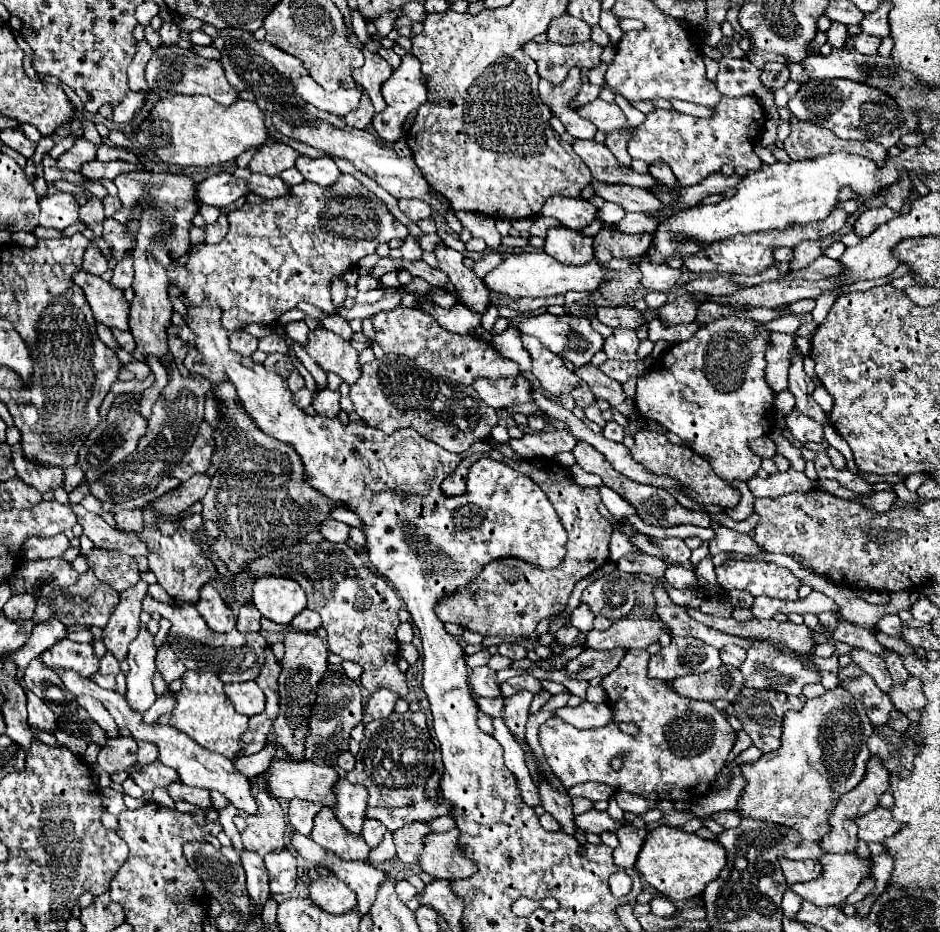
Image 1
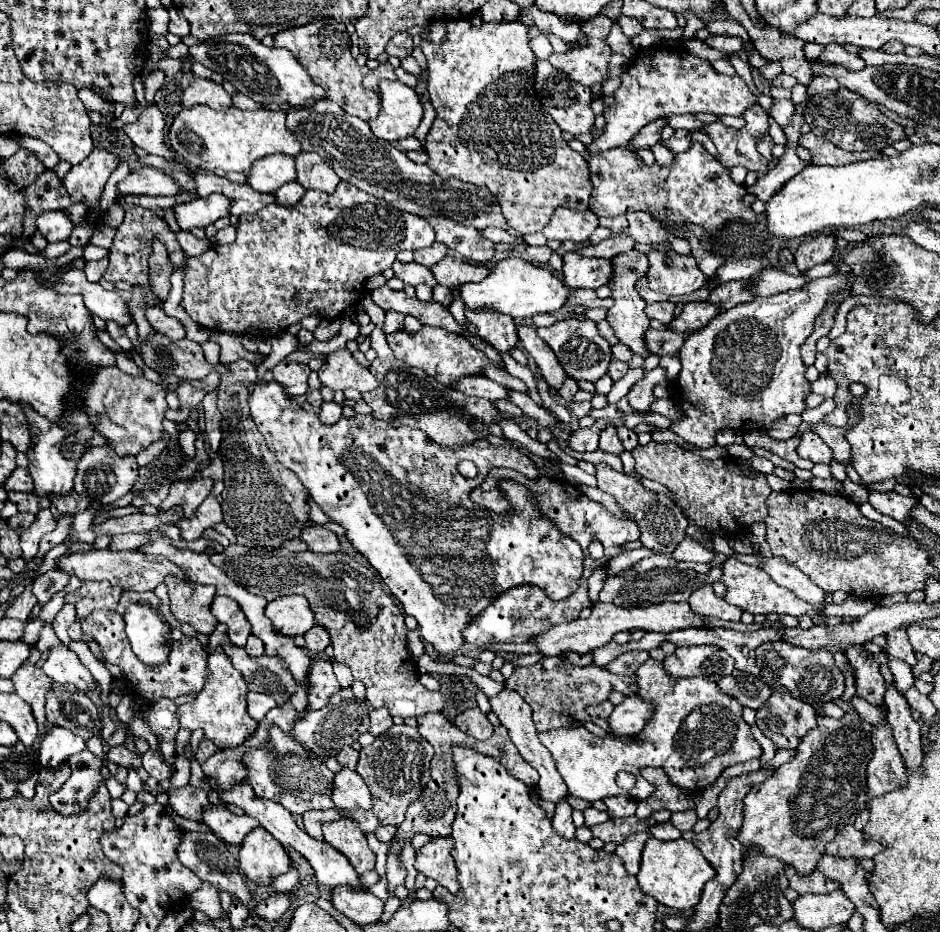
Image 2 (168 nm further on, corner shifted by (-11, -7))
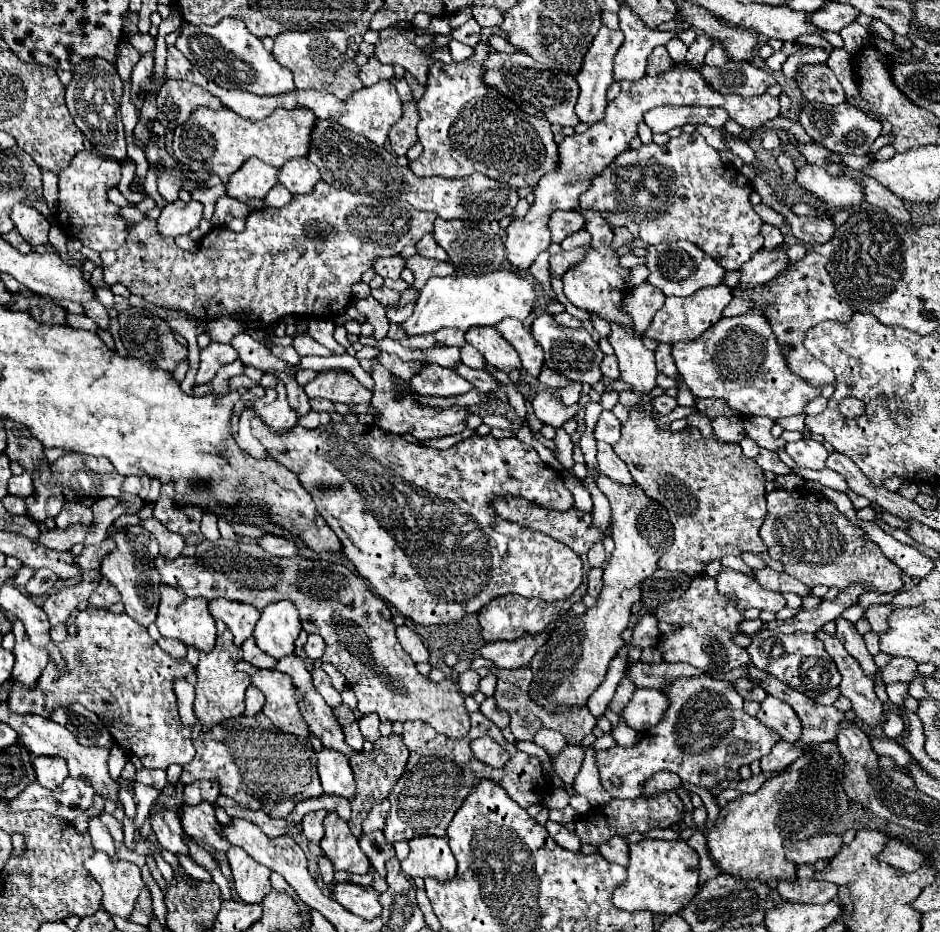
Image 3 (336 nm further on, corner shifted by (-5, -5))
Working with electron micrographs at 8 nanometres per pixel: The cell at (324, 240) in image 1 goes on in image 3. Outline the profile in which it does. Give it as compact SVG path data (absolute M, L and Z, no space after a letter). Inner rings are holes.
M320 182L312 194L302 194L302 196L294 196L292 202L288 206L282 208L258 208L252 210L246 216L246 228L242 232L232 232L228 228L214 228L210 230L198 246L198 252L188 252L182 250L180 246L176 246L174 238L166 238L156 230L156 220L152 218L144 218L142 222L134 222L132 226L128 226L128 238L124 242L124 246L120 246L116 250L116 262L112 266L104 268L104 282L106 284L124 284L132 294L146 298L150 304L164 308L164 310L180 310L186 312L190 316L194 316L200 322L210 322L210 320L218 320L218 318L232 318L238 310L242 310L242 322L250 324L250 326L262 326L262 328L272 328L278 320L282 320L284 316L316 316L316 318L330 318L336 316L340 312L344 312L348 308L348 304L352 302L352 284L360 282L362 272L366 272L368 268L374 266L376 258L384 258L384 256L396 256L404 246L414 246L424 234L428 234L432 230L436 214L430 212L418 212L414 210L410 204L406 202L398 202L394 198L384 198L384 200L376 200L370 194L352 194L348 190L336 190L332 184L328 182Z

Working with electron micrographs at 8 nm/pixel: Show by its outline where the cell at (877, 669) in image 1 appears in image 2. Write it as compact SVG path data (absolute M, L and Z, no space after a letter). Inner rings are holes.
M890 686L884 694L884 702L888 706L888 722L894 730L894 738L906 768L916 774L922 774L922 760L924 760L924 752L920 744L922 732L918 722L910 716L910 706L906 698L900 696L894 686Z

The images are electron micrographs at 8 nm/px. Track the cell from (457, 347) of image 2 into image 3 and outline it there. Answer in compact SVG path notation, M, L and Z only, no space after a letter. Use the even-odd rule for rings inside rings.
M380 352L380 362L396 376L400 376L402 380L412 380L424 366L426 362L420 362L420 360L402 360L400 356L396 354L390 354L390 352Z

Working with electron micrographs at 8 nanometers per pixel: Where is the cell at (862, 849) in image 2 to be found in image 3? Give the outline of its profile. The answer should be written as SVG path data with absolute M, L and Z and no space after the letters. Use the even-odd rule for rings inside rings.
M818 834L804 842L792 842L792 848L786 850L786 858L794 864L814 864L818 860L832 860L842 846L844 842L840 834Z

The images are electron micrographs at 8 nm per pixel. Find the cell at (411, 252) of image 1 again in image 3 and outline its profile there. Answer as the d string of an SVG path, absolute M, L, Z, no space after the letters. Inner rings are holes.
M426 234L418 244L416 244L416 250L420 256L424 258L434 258L434 260L448 260L448 254L434 242L432 234Z

